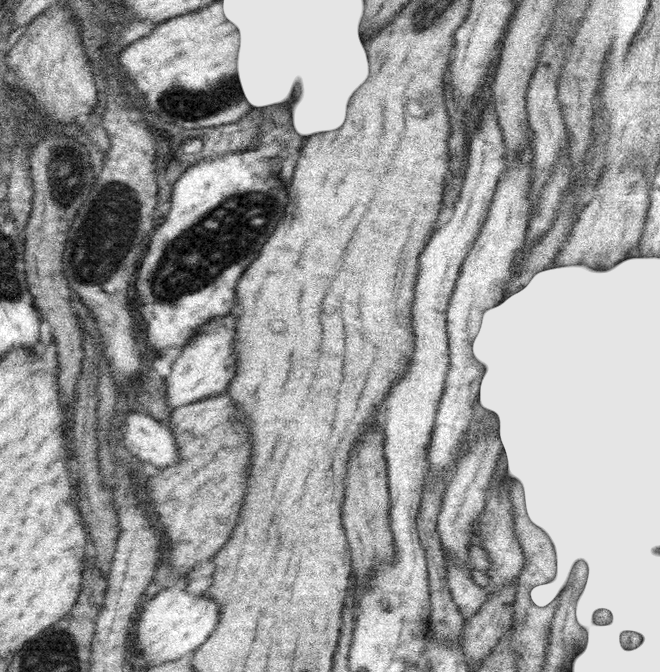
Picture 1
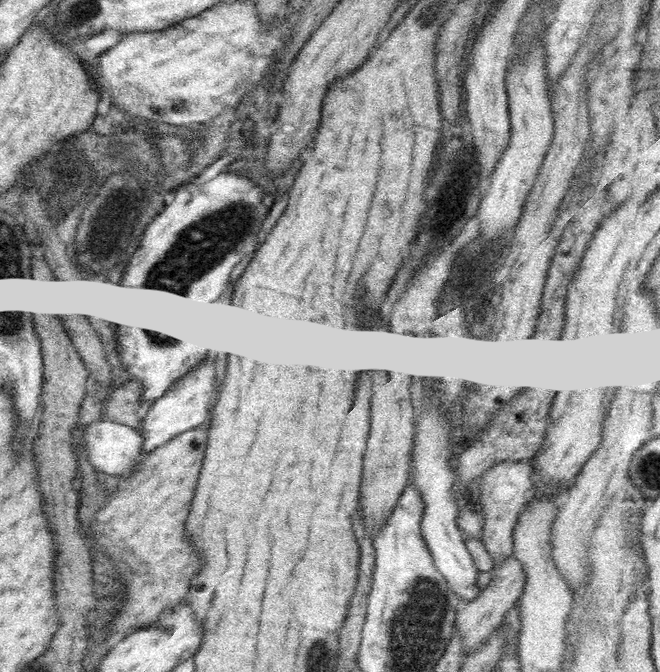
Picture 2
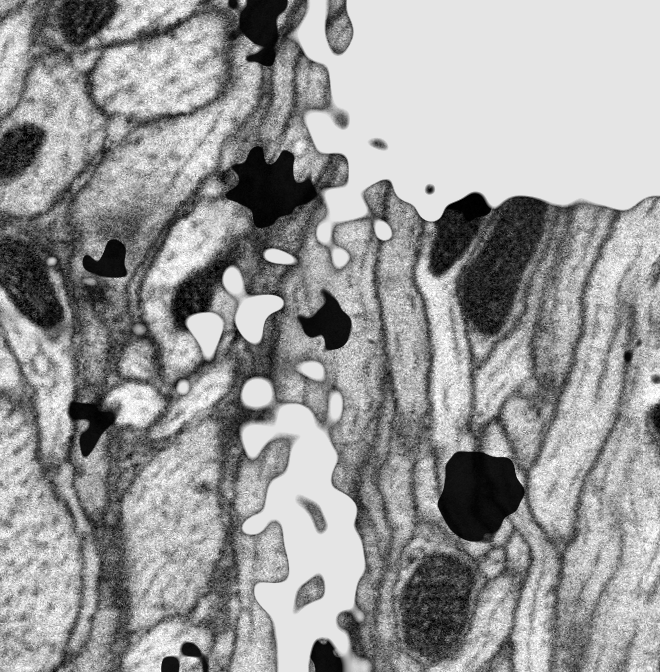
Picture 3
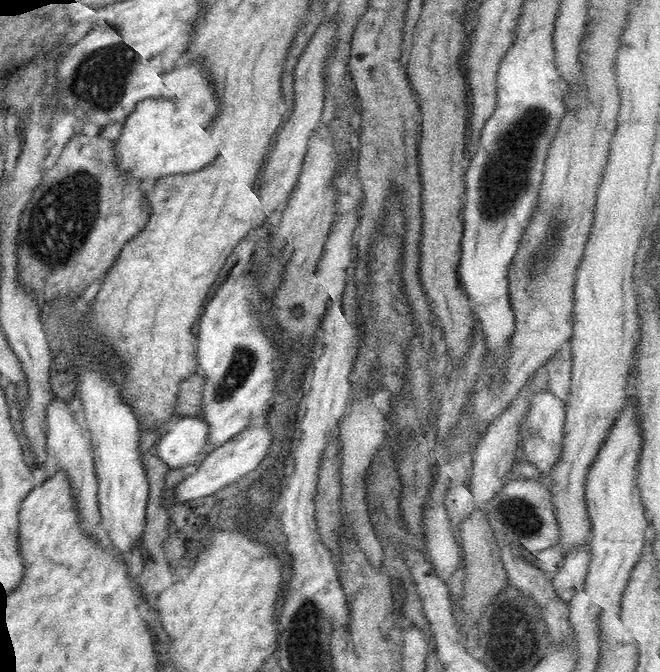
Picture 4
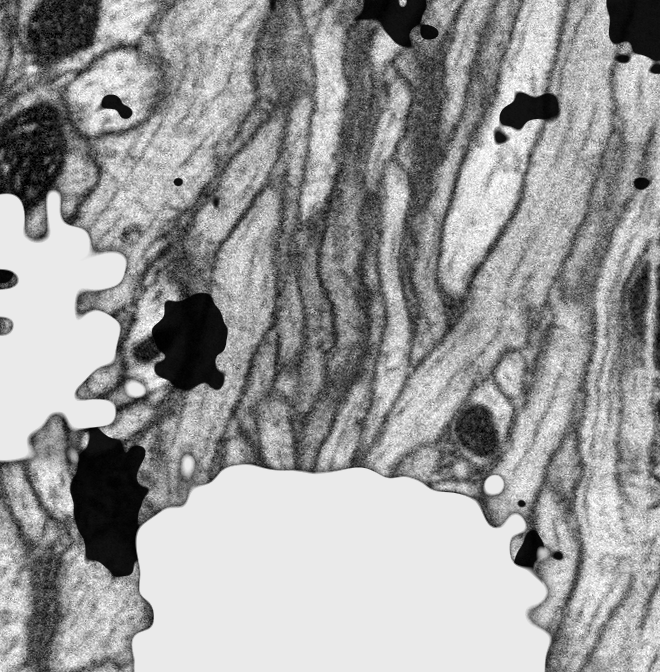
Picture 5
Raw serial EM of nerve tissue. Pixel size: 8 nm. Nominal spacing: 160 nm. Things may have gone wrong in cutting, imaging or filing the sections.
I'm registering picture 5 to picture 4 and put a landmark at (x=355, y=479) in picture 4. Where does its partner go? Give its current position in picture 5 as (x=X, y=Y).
(x=283, y=440)

